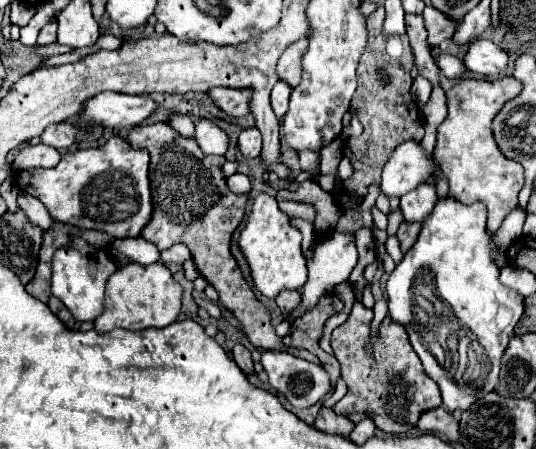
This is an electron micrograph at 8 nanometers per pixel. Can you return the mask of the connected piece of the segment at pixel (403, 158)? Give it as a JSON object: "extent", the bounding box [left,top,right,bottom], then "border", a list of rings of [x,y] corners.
{"extent":[381,142,435,198],"border":[[[405,142],[401,144],[389,162],[383,168],[383,178],[381,178],[381,192],[387,198],[401,198],[405,192],[413,190],[419,186],[425,178],[431,176],[435,160],[427,158],[421,144]]]}

